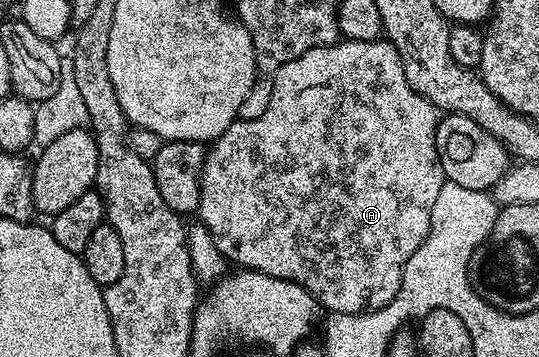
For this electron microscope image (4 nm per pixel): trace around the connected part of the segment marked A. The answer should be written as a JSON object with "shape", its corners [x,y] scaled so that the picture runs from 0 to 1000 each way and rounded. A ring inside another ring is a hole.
{"shape":[[[716,106],[686,118],[633,109],[620,123],[568,140],[568,151],[531,174],[531,185],[518,190],[505,216],[501,286],[486,331],[442,331],[403,392],[391,395],[371,490],[369,625],[382,633],[417,728],[462,762],[501,768],[508,779],[564,798],[596,866],[642,880],[701,868],[733,843],[753,734],[761,734],[761,711],[783,689],[801,630],[798,599],[813,557],[813,532],[820,532],[826,507],[809,417],[811,345],[811,305],[790,275],[783,275],[783,263],[770,258],[761,230],[753,230],[746,162]]]}

